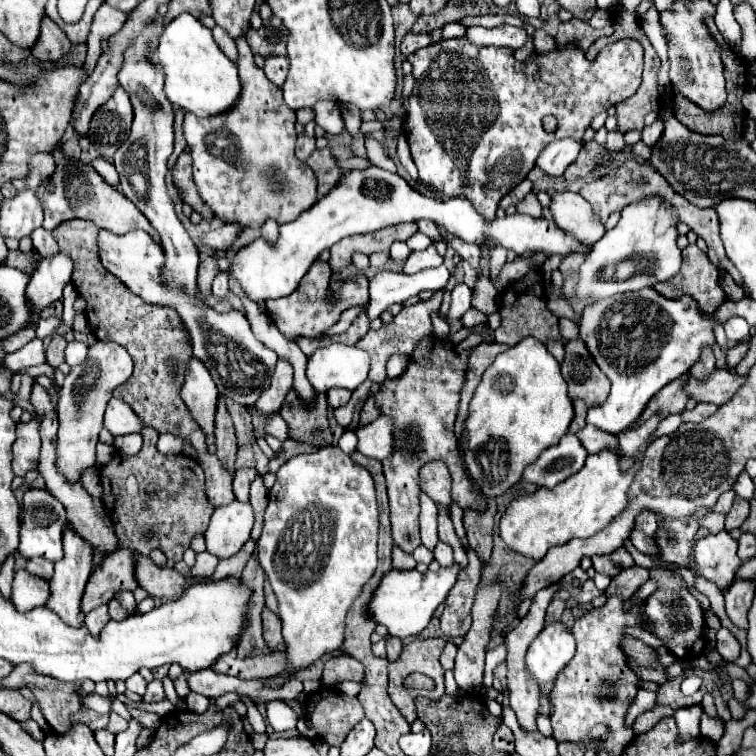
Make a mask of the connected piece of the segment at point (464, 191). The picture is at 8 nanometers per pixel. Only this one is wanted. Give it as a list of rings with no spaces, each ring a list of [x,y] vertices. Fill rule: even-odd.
[[[460,37],[408,55],[414,89],[408,97],[408,113],[402,129],[420,181],[448,197],[466,197],[484,219],[494,219],[500,199],[526,179],[544,147],[566,137],[580,141],[594,115],[636,93],[642,75],[642,53],[638,41],[622,39],[604,47],[594,61],[588,61],[582,49],[568,47],[544,55],[536,53],[530,61],[520,63],[508,47],[474,47],[468,39]],[[546,115],[554,115],[558,121],[554,133],[546,133],[542,127]]]

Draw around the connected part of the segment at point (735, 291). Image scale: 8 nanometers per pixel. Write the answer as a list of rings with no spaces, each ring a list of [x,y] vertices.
[[[724,271],[720,273],[720,283],[722,283],[722,287],[724,287],[724,291],[726,291],[726,295],[728,295],[730,301],[738,301],[738,299],[744,297],[742,287],[728,273],[724,273]]]

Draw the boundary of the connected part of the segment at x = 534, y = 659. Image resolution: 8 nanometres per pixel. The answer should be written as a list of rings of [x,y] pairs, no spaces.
[[[560,621],[540,631],[526,653],[526,671],[536,685],[552,685],[574,655],[574,637]]]

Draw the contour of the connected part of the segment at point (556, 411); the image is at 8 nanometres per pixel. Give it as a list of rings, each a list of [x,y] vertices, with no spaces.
[[[532,337],[522,339],[508,351],[500,353],[496,361],[484,371],[482,381],[470,401],[470,415],[464,425],[464,437],[468,435],[466,467],[486,495],[498,497],[520,481],[526,465],[536,461],[546,447],[556,445],[558,439],[568,433],[572,419],[574,409],[566,391],[564,377],[560,375],[560,363],[548,353],[542,341]]]

